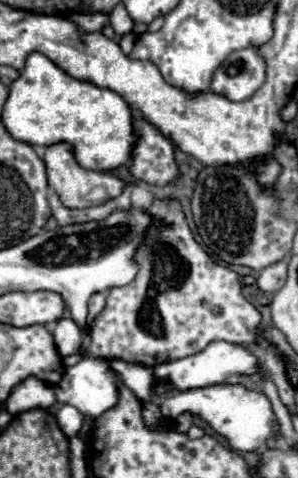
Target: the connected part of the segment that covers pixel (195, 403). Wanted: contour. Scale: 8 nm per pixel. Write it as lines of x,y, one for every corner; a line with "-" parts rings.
221,383
221,385
207,385
197,387
181,393
171,393
165,403
161,405
161,411
167,419
175,419
181,413
191,413
201,417
205,423
209,423
215,433
225,437
231,449
235,451
253,451
255,447
265,445
265,441
273,435
273,409
269,399
253,389
245,387
241,383

